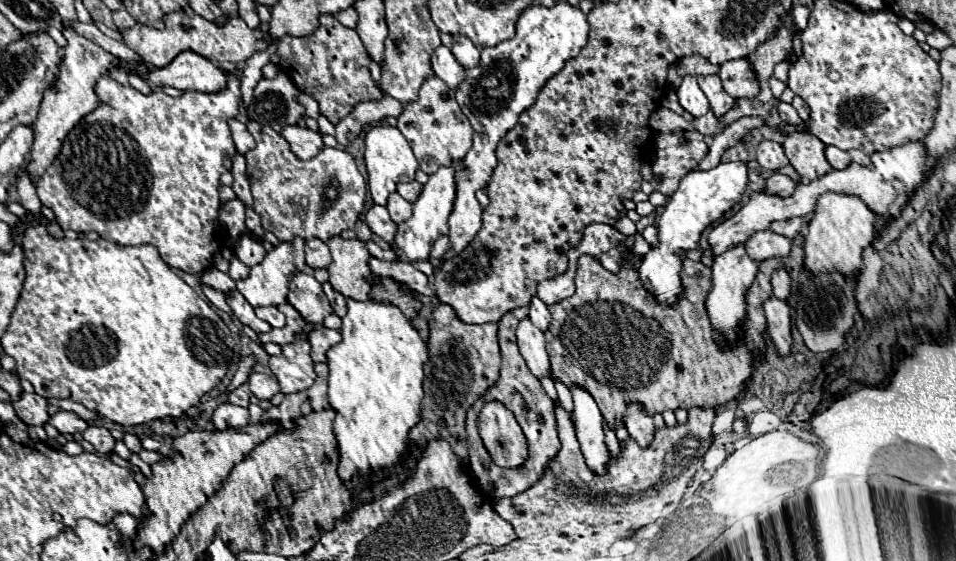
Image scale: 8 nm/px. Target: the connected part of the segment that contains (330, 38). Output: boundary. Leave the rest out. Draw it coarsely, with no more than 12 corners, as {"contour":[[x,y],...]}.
{"contour":[[321,15],[279,67],[337,125],[383,99],[355,29]]}

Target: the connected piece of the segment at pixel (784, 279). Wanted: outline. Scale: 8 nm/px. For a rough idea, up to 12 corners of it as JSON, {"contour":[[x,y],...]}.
{"contour":[[785,269],[773,273],[773,295],[787,299],[791,279]]}

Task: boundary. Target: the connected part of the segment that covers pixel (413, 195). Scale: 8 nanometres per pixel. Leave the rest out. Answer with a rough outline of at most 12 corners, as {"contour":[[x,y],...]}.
{"contour":[[417,181],[399,183],[397,193],[409,203],[421,193]]}

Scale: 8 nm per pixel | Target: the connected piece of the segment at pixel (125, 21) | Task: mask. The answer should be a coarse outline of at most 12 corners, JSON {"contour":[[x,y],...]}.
{"contour":[[125,9],[113,13],[113,21],[119,29],[135,25]]}

